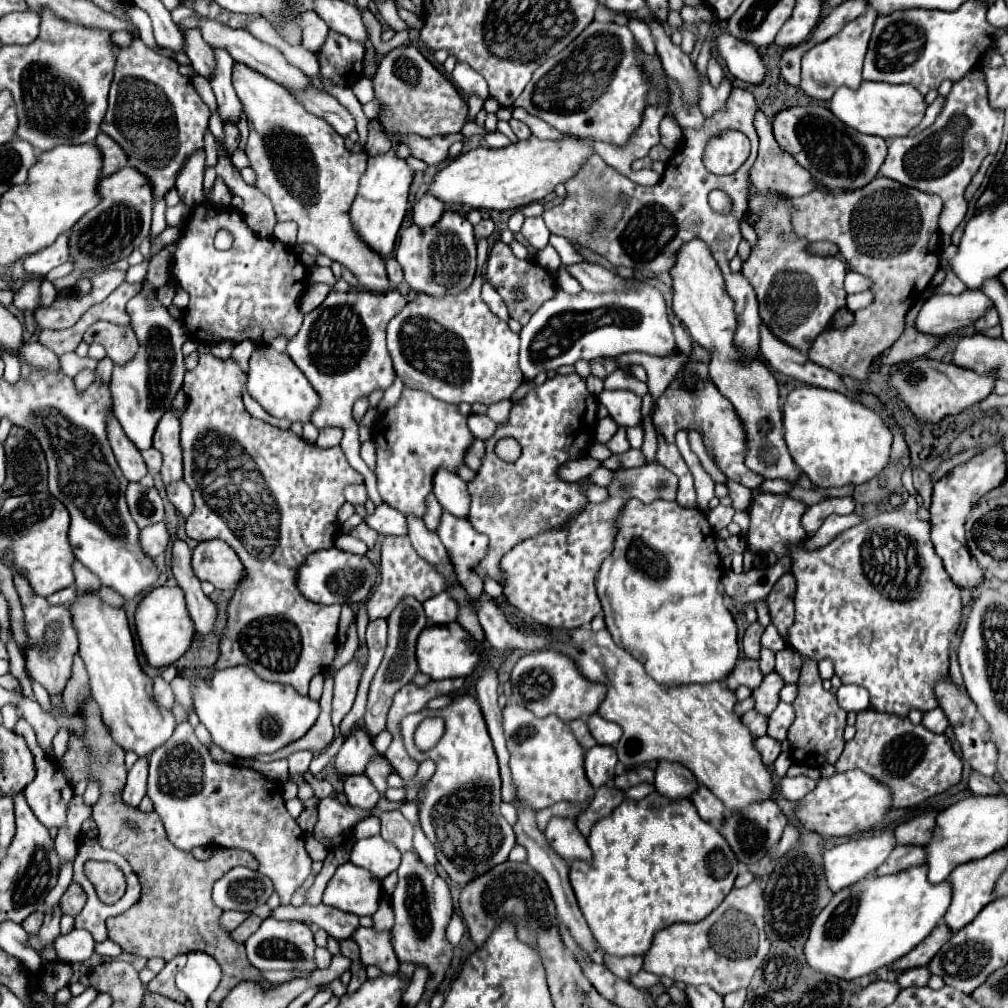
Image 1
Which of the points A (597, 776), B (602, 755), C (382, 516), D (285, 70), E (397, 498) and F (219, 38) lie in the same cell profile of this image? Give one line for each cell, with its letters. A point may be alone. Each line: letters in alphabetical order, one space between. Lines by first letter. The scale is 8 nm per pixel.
A B
C
D F
E

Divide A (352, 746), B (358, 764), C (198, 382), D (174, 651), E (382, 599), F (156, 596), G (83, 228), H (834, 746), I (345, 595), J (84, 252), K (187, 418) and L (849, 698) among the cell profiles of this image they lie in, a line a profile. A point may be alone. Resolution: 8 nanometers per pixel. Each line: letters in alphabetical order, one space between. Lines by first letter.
A B
C K
D F
E
G J
H
I
L

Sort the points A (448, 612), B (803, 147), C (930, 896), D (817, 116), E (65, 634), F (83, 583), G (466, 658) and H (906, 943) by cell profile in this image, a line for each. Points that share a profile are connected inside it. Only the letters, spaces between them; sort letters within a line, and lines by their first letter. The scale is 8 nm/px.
A
B D
C H
E
F
G

